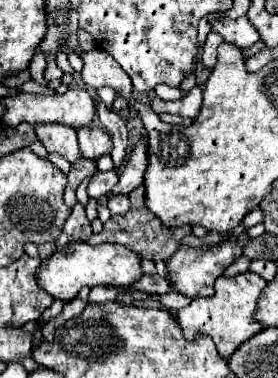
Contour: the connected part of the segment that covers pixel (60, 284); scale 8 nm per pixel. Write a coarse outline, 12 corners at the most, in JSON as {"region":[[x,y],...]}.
{"region":[[72,242],[40,264],[62,302],[82,288],[128,288],[144,276],[122,244]]}

